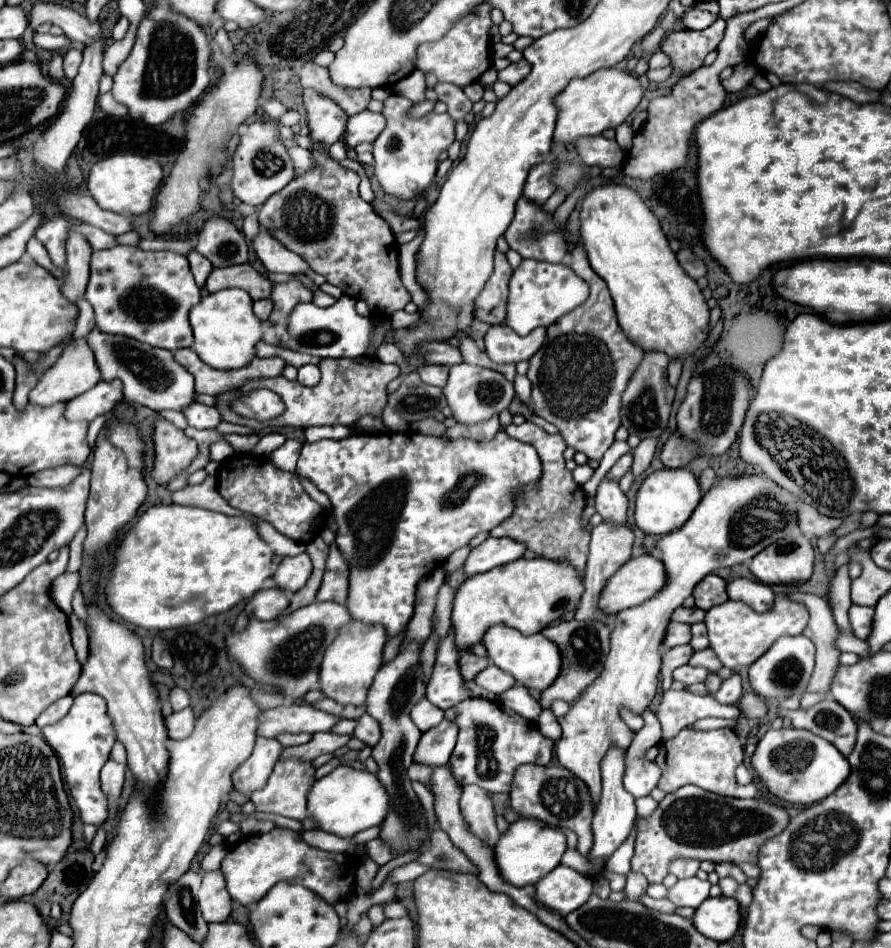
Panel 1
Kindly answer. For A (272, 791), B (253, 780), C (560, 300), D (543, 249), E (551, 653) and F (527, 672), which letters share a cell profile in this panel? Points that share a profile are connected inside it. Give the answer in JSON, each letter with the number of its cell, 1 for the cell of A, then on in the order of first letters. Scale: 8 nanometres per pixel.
{"A":1,"B":2,"C":3,"D":4,"E":5,"F":5}

